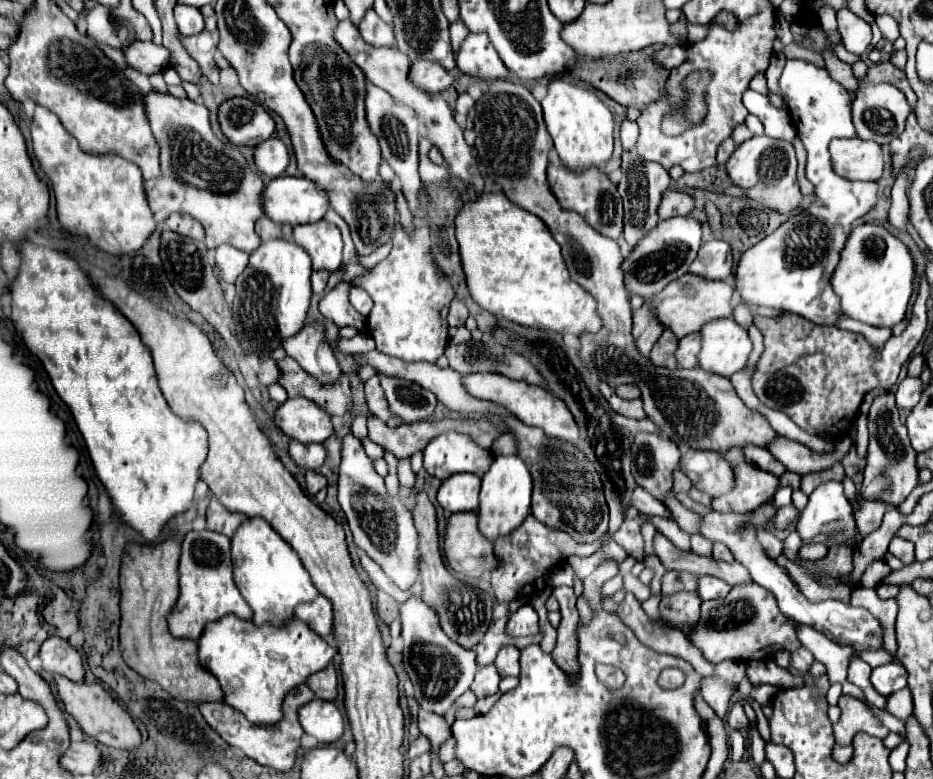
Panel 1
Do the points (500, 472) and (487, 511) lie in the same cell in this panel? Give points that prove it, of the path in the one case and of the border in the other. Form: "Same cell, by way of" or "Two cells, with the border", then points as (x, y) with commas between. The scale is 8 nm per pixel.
Same cell, by way of (495, 492)

